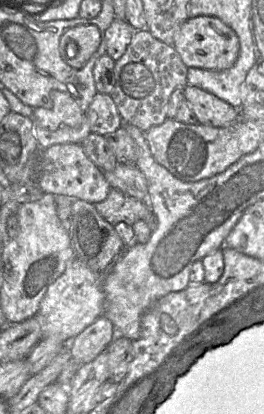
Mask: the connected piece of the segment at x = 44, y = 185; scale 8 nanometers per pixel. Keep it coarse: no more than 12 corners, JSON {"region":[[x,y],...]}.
{"region":[[82,144],[39,150],[44,192],[102,202],[111,190]]}

